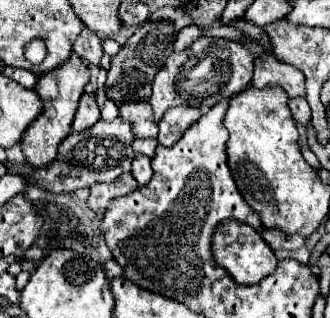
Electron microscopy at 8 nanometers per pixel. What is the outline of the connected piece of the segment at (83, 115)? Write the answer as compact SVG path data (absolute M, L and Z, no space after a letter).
M82 93L80 103L78 103L78 111L76 111L76 117L74 117L74 123L72 123L72 131L74 133L86 131L98 119L100 119L100 109L96 105L96 97L94 95L88 95L88 93Z

